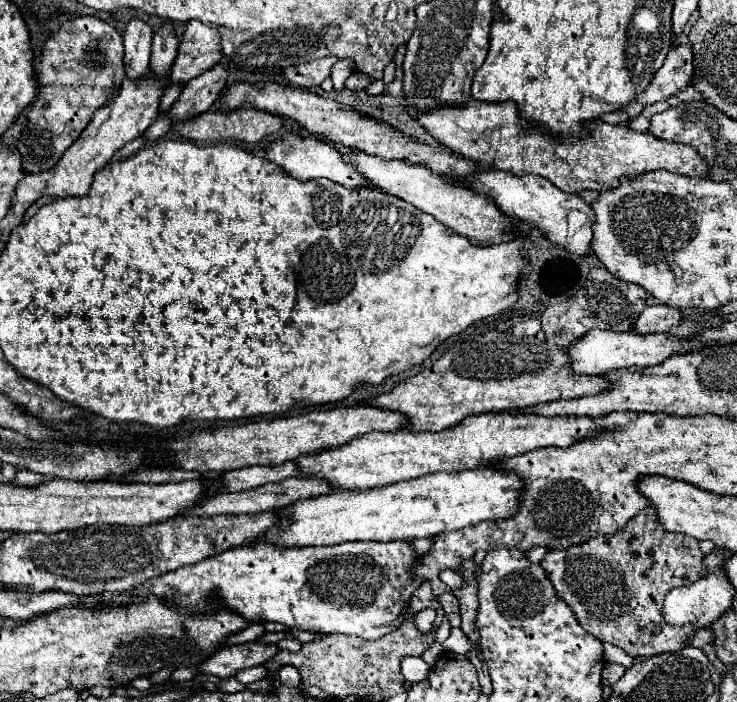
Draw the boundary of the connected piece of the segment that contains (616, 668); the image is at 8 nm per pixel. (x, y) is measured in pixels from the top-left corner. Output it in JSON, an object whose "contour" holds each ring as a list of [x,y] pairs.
{"contour":[[[606,663],[602,671],[603,686],[612,686],[616,683],[625,672],[625,668],[617,663]]]}

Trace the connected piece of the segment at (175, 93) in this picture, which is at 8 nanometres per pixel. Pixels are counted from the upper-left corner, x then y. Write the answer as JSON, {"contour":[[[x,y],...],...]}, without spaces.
{"contour":[[[172,84],[170,88],[166,88],[166,92],[162,96],[162,102],[160,102],[160,110],[168,110],[168,106],[172,106],[178,100],[182,88],[184,88],[184,84]]]}

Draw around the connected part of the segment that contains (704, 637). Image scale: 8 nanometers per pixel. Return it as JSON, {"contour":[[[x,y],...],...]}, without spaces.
{"contour":[[[702,628],[695,633],[687,643],[687,646],[696,648],[702,648],[707,643],[711,643],[714,640],[714,633],[711,628]]]}

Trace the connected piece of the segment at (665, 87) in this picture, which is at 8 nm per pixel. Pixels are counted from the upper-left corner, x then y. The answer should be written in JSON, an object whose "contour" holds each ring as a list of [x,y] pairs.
{"contour":[[[678,44],[670,48],[664,66],[652,78],[652,84],[636,98],[642,104],[654,104],[666,100],[670,94],[676,94],[678,88],[690,84],[692,80],[692,48],[690,44]]]}

